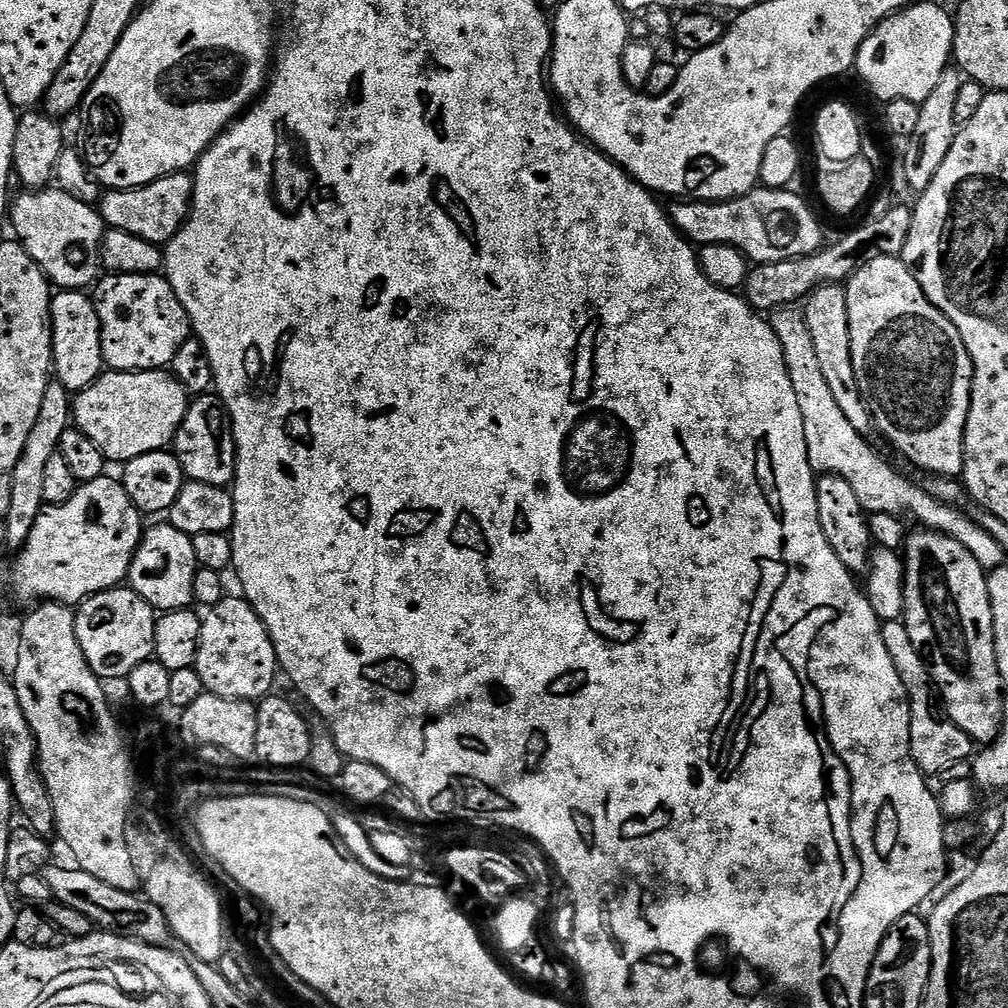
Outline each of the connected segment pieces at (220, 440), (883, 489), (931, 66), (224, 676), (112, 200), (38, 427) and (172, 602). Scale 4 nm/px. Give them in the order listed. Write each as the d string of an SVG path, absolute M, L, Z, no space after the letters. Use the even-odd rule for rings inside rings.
M219 394L198 396L189 403L186 418L178 426L170 448L188 480L228 488L236 479L236 439L228 408Z
M796 306L778 308L769 315L769 324L775 330L776 337L783 346L783 360L787 374L793 383L797 395L798 408L802 413L805 427L807 458L813 473L842 478L854 490L858 502L868 514L888 514L913 520L913 525L929 532L941 532L954 538L986 570L1000 568L1006 564L1006 550L982 526L978 526L971 515L967 516L963 507L938 502L930 493L912 480L907 480L892 464L887 464L875 452L873 441L867 440L842 414L830 387L822 373L810 330L803 311Z
M909 3L908 7L895 12L864 39L862 46L856 52L855 71L860 71L862 79L868 83L868 88L880 99L880 102L889 100L909 100L921 105L933 93L945 69L953 59L952 43L954 42L954 16L951 11L939 8L936 4Z
M225 595L222 602L207 609L200 626L200 649L194 667L202 678L205 693L259 702L273 691L276 672L278 676L276 651L256 611L247 600L236 596Z
M187 171L158 178L141 188L108 190L100 197L98 211L109 229L126 230L134 238L146 238L151 244L167 245L188 219L192 202L193 177Z
M49 379L46 394L42 398L42 406L38 410L38 418L34 422L34 430L30 430L30 438L26 438L26 446L22 446L22 458L18 458L18 466L10 474L10 486L13 497L10 502L10 514L2 517L6 526L7 547L19 550L24 547L26 538L30 538L30 530L34 530L34 522L44 511L43 488L46 486L46 465L50 458L58 455L62 434L73 423L72 400L68 391L60 385L60 381Z
M161 522L145 527L140 545L130 562L127 583L157 613L176 612L194 604L194 574L198 565L194 558L192 537L182 534L173 524Z

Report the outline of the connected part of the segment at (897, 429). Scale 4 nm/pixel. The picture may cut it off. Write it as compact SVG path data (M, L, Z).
M879 256L868 264L863 264L846 282L846 306L850 322L850 350L854 358L854 374L858 378L860 393L864 395L869 408L872 409L872 423L877 433L885 436L910 463L921 468L924 474L933 476L959 477L964 471L964 431L968 421L968 411L972 401L972 359L950 318L938 311L926 298L922 286L914 278L914 274L904 265L900 256Z

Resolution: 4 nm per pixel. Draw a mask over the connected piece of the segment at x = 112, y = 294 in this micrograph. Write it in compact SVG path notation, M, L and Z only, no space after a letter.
M105 275L95 285L94 299L100 319L104 363L113 372L167 369L174 354L178 354L178 346L190 339L186 310L163 275Z

